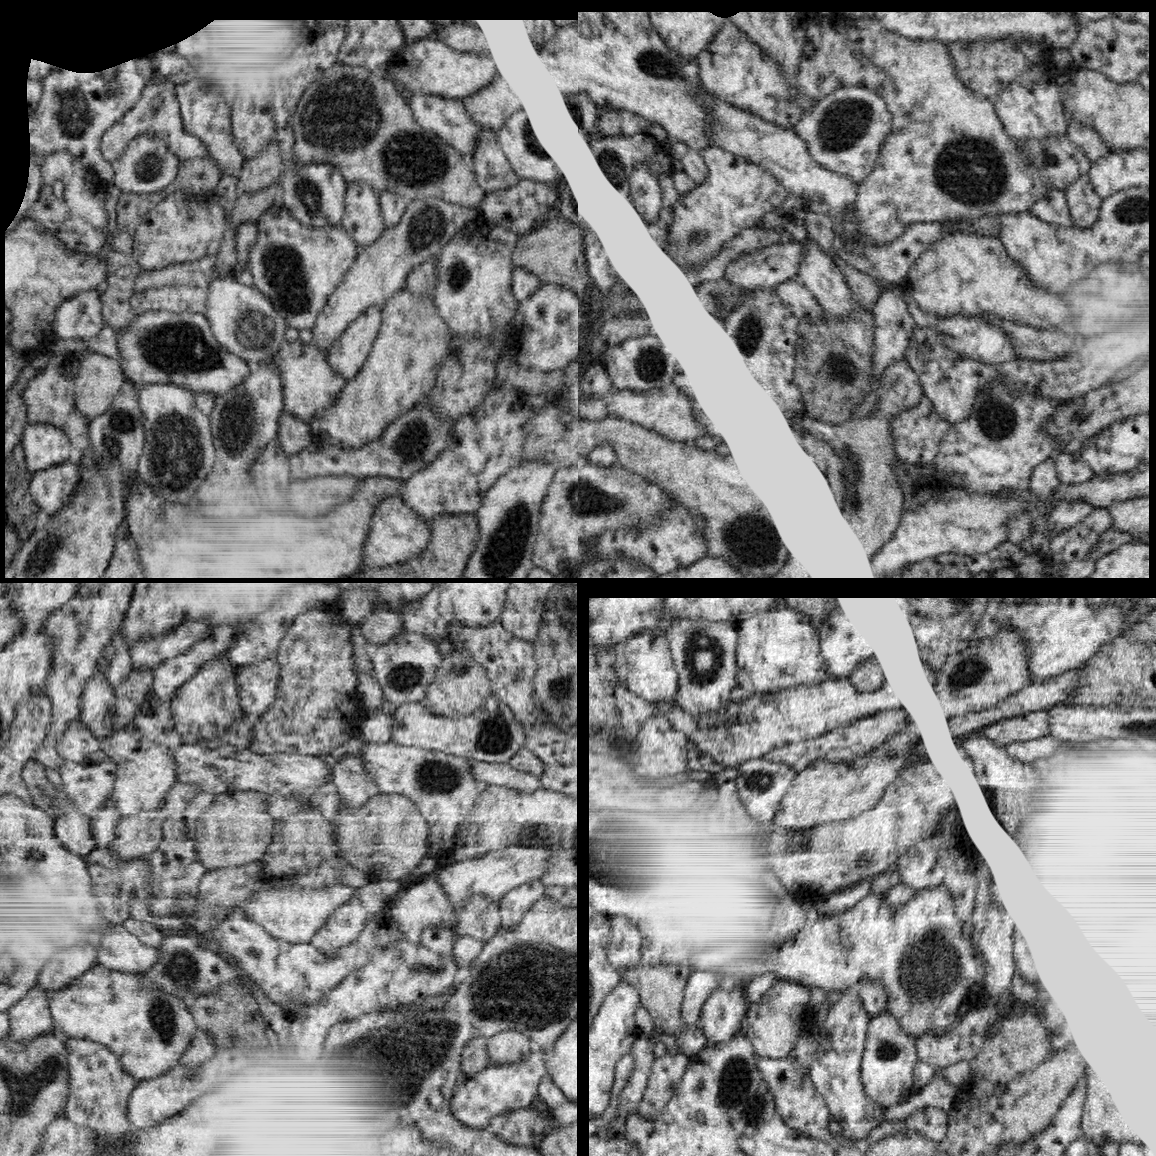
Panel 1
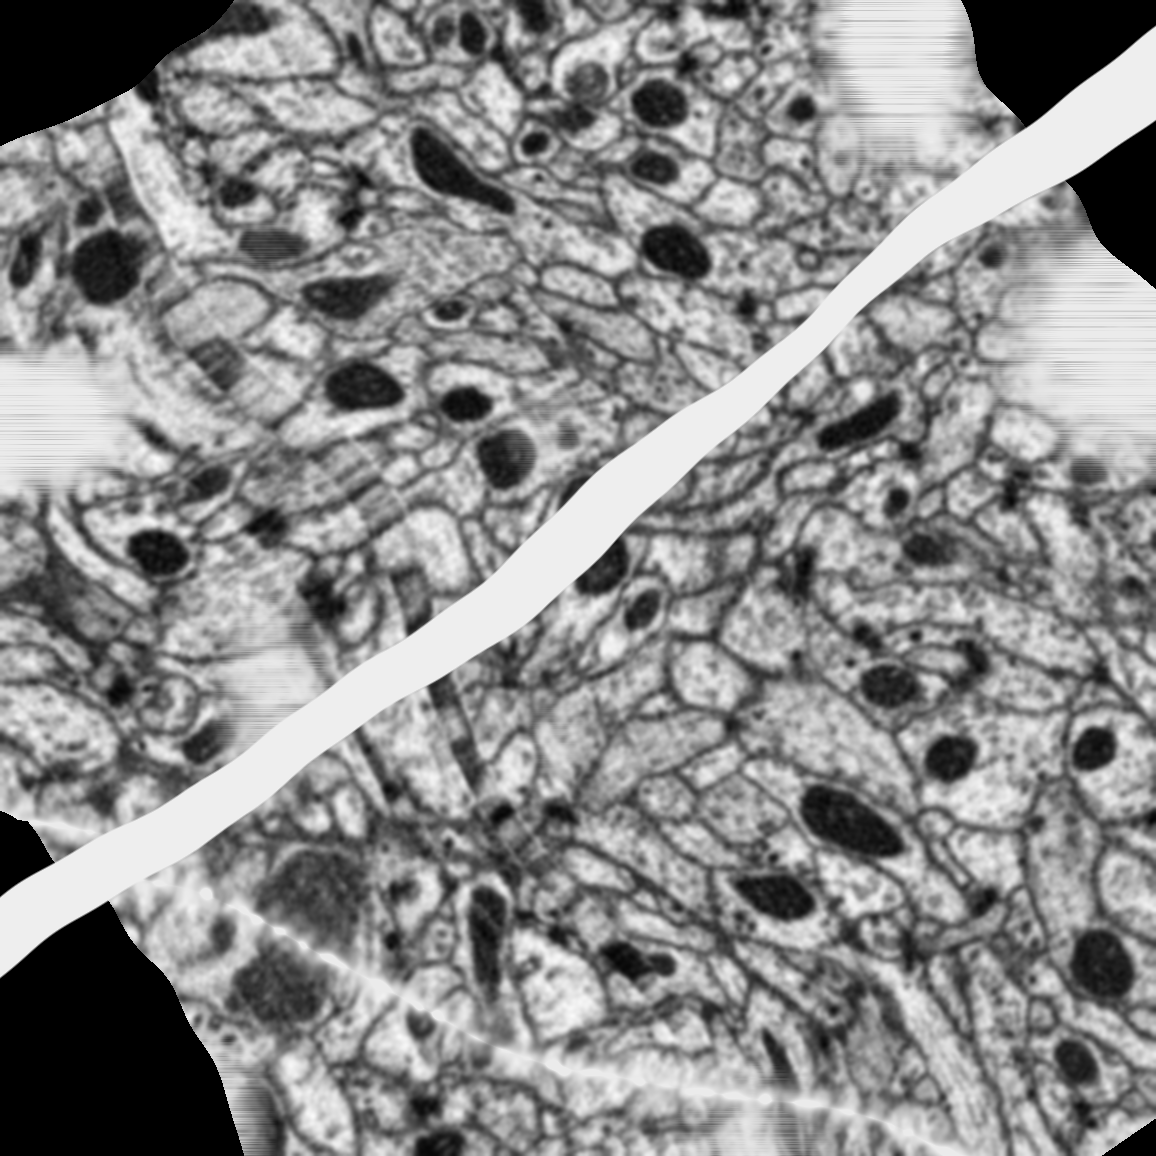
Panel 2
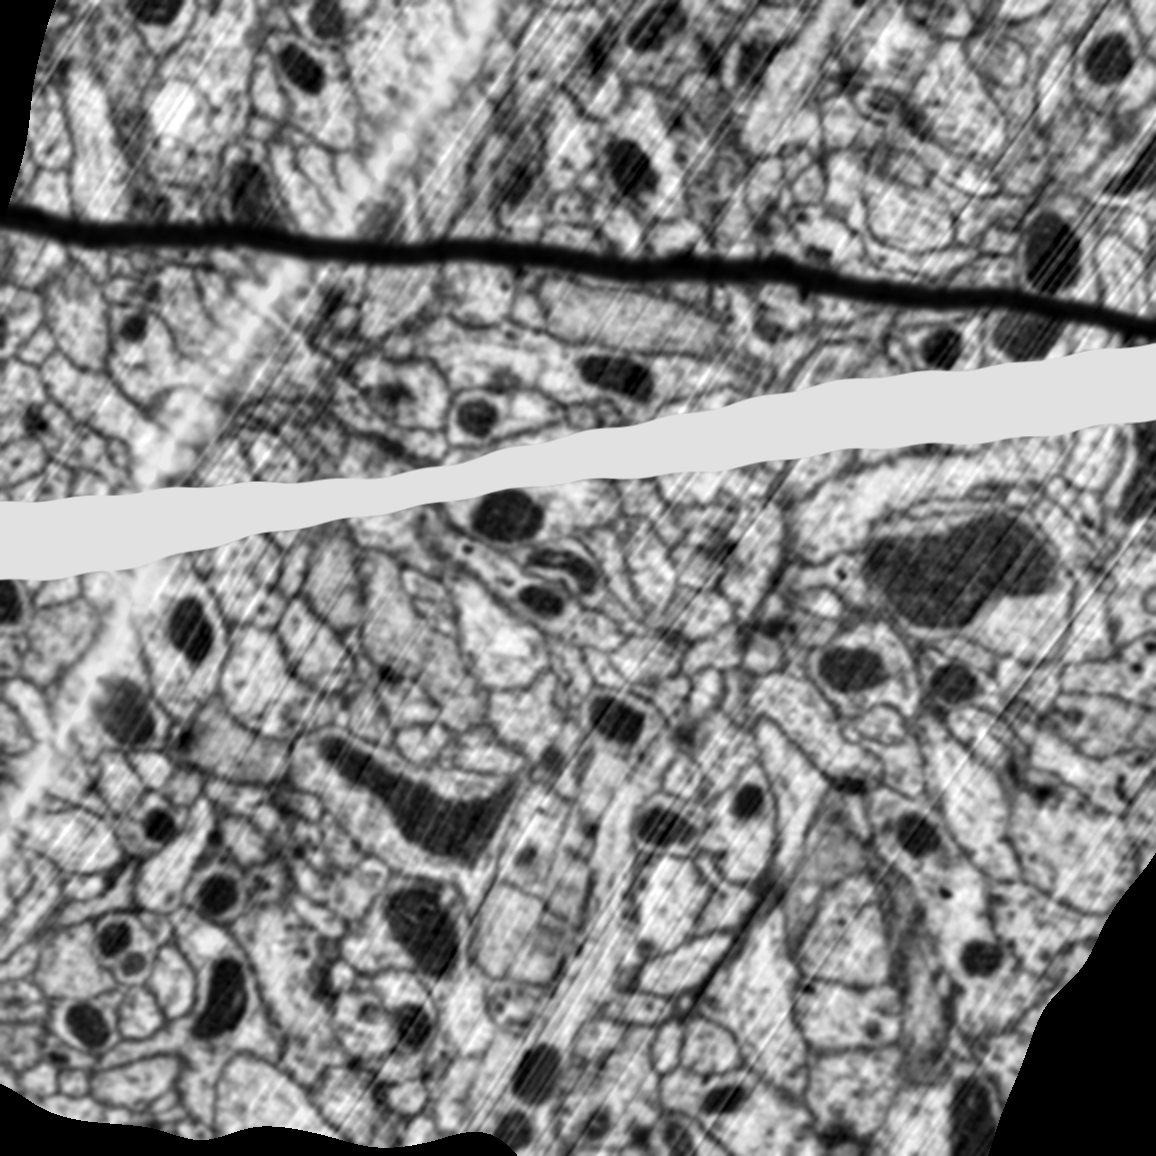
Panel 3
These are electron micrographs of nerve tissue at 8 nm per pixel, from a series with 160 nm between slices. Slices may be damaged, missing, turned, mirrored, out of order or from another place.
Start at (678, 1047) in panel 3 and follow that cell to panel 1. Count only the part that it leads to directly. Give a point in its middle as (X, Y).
(121, 952)

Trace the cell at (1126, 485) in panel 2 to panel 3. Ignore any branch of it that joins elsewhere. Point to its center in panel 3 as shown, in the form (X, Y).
(41, 114)

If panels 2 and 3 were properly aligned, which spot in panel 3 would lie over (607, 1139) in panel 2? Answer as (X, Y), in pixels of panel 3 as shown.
(967, 183)

